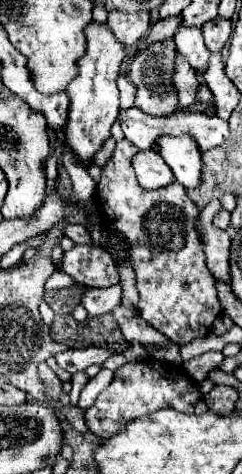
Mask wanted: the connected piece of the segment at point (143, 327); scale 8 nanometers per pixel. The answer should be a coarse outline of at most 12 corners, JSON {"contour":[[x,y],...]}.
{"contour":[[118,306],[114,318],[132,344],[172,346],[136,308]]}

